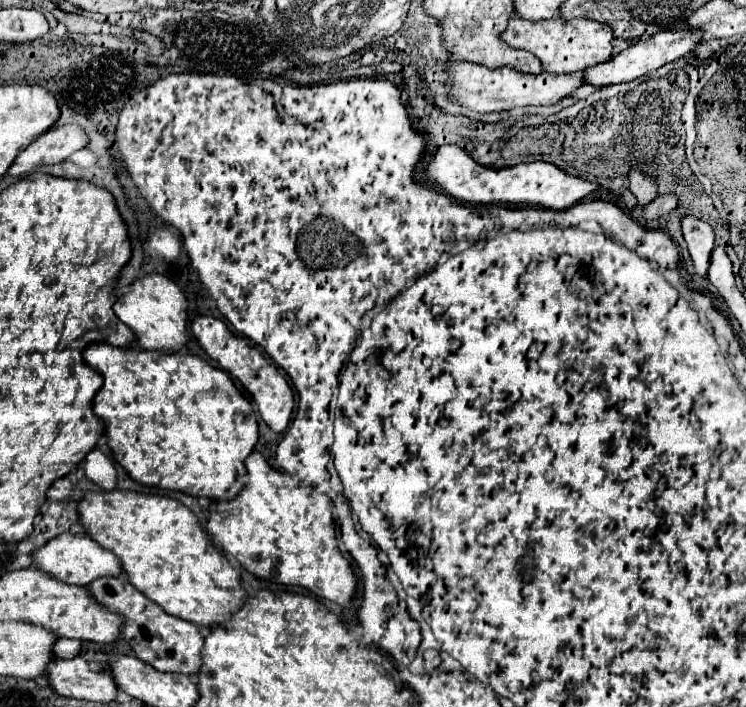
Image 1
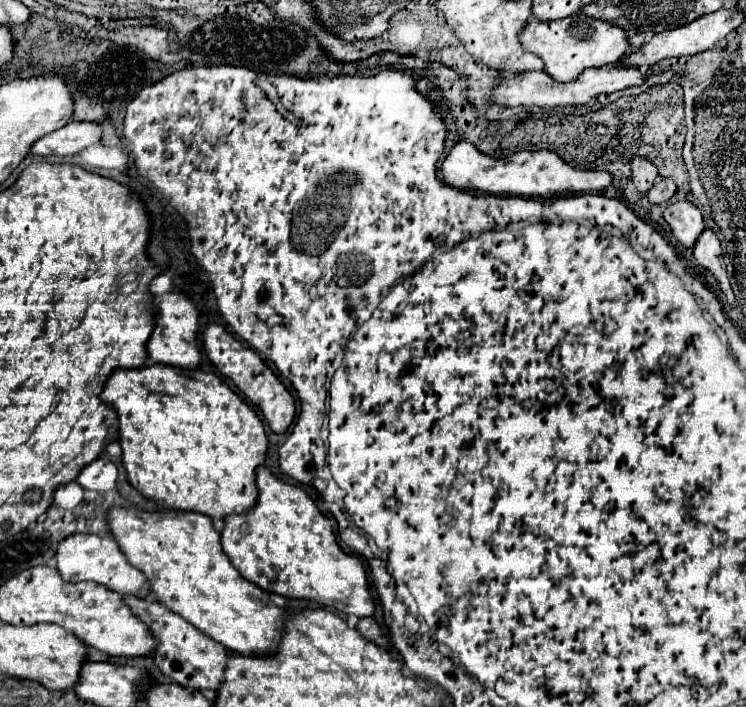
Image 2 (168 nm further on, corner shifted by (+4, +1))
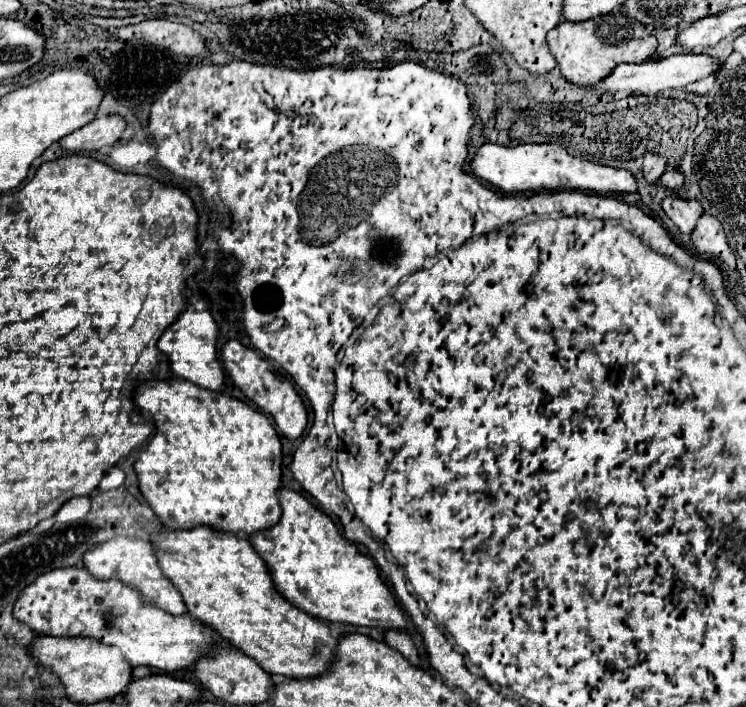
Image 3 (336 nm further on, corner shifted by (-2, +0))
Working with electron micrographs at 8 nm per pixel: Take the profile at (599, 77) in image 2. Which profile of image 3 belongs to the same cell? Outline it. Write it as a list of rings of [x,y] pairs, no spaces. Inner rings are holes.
[[[680,53],[680,55],[672,55],[666,59],[658,59],[658,61],[644,61],[638,65],[620,65],[614,67],[612,75],[608,75],[608,79],[602,79],[600,83],[596,83],[594,87],[590,87],[590,91],[594,93],[624,93],[626,95],[656,95],[664,89],[680,89],[692,81],[704,79],[708,77],[712,71],[718,69],[718,61],[708,57],[708,55],[692,55],[692,53]]]

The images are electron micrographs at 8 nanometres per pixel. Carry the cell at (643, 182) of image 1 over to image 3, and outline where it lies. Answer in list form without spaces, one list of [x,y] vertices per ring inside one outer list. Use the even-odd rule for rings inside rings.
[[[646,153],[642,171],[644,171],[644,179],[648,183],[656,183],[660,179],[660,175],[666,171],[666,159],[660,155],[654,155],[654,153]]]

